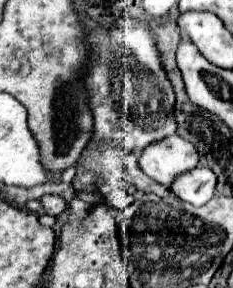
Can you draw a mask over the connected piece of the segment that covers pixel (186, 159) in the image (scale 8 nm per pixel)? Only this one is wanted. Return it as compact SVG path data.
M171 135L143 149L139 167L157 183L171 185L181 173L195 169L199 163L197 149L183 137Z

